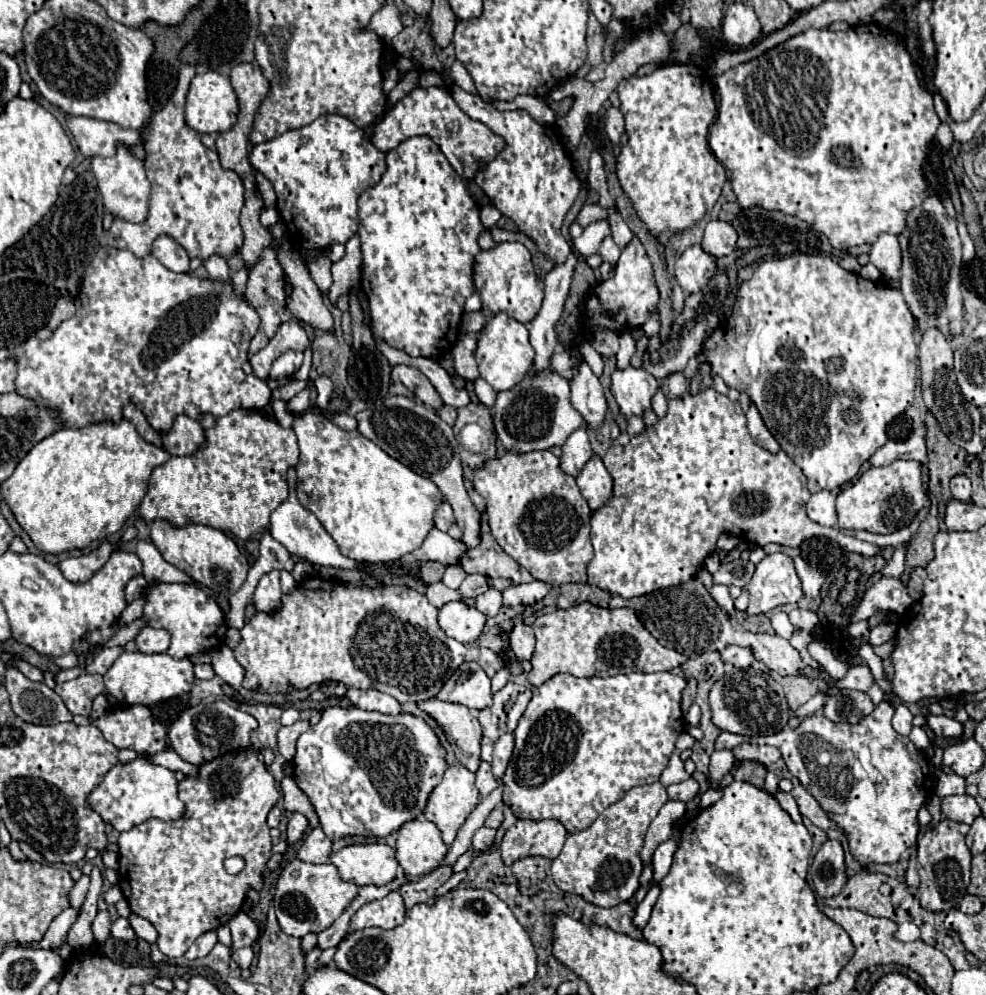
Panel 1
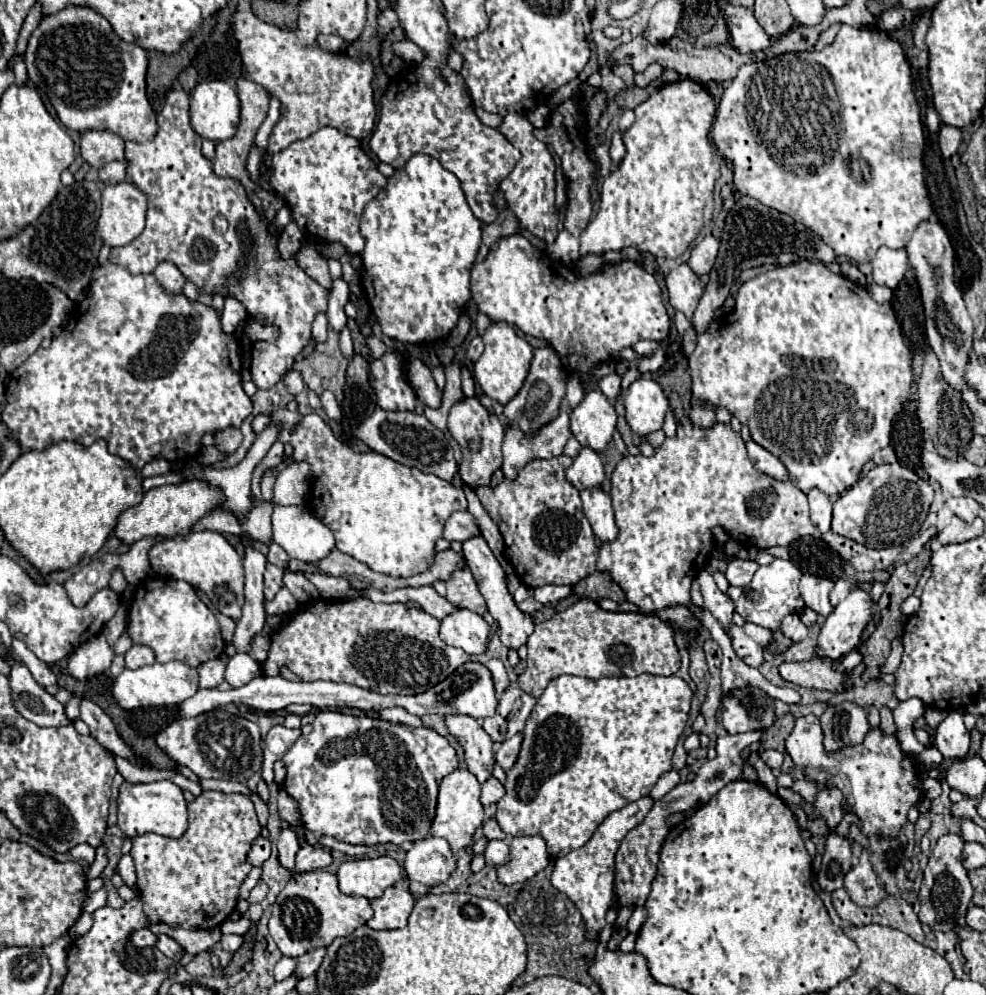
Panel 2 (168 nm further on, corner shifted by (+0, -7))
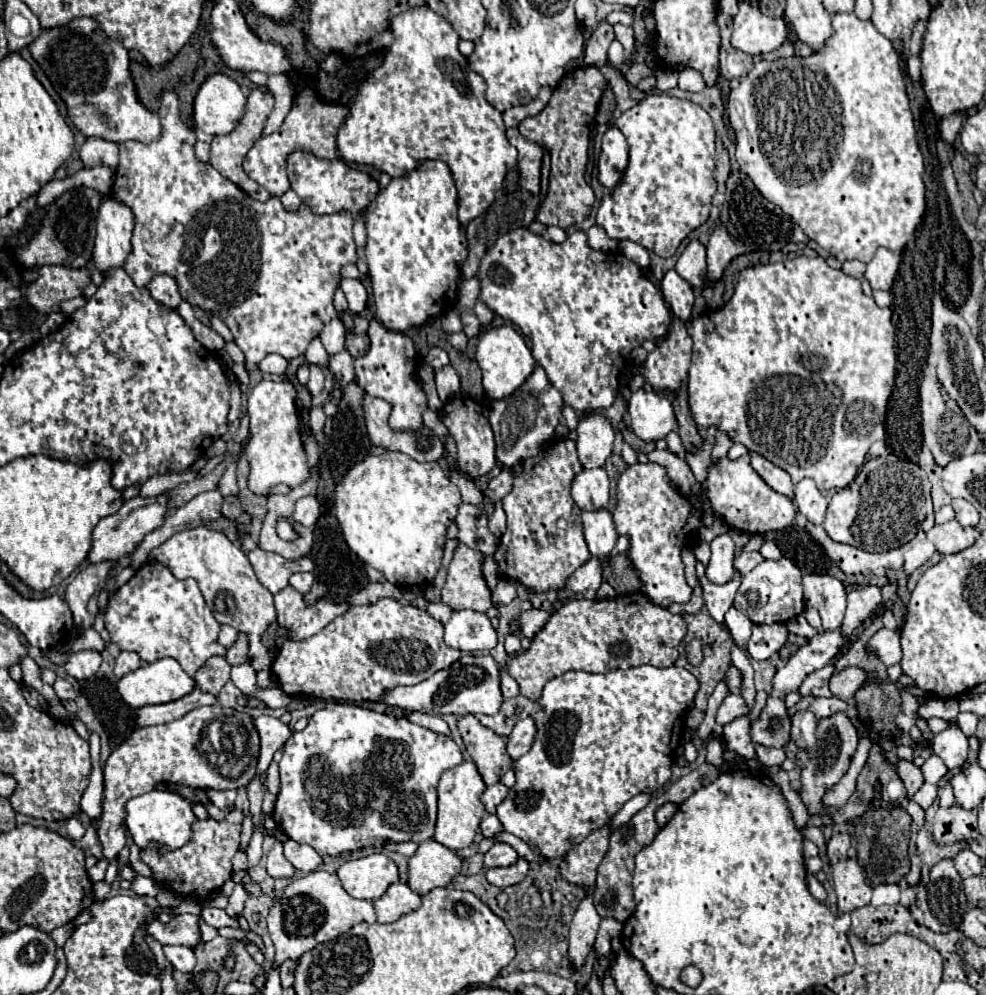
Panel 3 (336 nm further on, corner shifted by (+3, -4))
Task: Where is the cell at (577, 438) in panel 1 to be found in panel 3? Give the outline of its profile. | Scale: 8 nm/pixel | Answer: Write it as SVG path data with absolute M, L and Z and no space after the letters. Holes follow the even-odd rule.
M603 468L583 470L575 476L571 496L581 510L601 510L609 504L609 478Z

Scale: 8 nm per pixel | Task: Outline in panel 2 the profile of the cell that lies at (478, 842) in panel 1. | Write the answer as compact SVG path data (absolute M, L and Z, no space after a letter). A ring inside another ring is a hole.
M490 839L488 845L486 845L486 851L484 851L484 859L486 859L486 865L502 865L506 863L506 859L510 857L508 853L508 845L504 841L498 841L498 839Z

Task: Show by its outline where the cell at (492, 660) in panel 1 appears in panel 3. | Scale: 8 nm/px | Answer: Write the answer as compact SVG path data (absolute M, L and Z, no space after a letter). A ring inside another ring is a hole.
M501 670L501 692L505 698L519 696L519 684L505 670Z

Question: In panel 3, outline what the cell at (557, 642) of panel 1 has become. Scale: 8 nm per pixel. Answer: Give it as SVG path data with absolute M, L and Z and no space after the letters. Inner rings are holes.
M633 592L631 596L615 596L607 600L573 600L551 614L543 630L531 640L529 650L523 656L515 656L507 668L511 678L521 686L521 694L529 700L539 700L543 686L569 670L583 672L609 672L615 668L631 668L641 664L651 664L657 668L669 668L679 658L679 644L685 638L687 622L681 614L671 614L667 608L653 604L643 592Z

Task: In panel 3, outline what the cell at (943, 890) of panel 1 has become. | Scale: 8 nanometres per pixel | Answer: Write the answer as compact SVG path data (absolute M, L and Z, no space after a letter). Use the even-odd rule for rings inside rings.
M945 858L931 868L931 878L929 878L929 884L925 886L925 890L927 890L927 898L917 900L915 906L909 908L913 918L917 920L917 924L925 926L933 932L957 930L967 912L967 900L965 900L965 892L963 892L963 880L961 880L959 872L955 870L955 864L951 858Z

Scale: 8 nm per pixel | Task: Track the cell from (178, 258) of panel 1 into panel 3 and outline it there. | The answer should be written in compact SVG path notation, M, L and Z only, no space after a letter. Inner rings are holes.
M159 274L151 280L151 284L147 288L149 288L153 300L157 300L159 304L163 304L171 310L177 310L177 306L181 302L181 296L179 296L177 284L175 284L175 280L171 280L171 276Z

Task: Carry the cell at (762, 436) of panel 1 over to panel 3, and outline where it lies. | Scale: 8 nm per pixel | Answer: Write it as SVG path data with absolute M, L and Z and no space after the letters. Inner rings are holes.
M751 454L751 466L775 492L779 492L787 498L793 498L793 482L791 482L791 476L785 470L771 464L769 460L765 460L759 454Z

